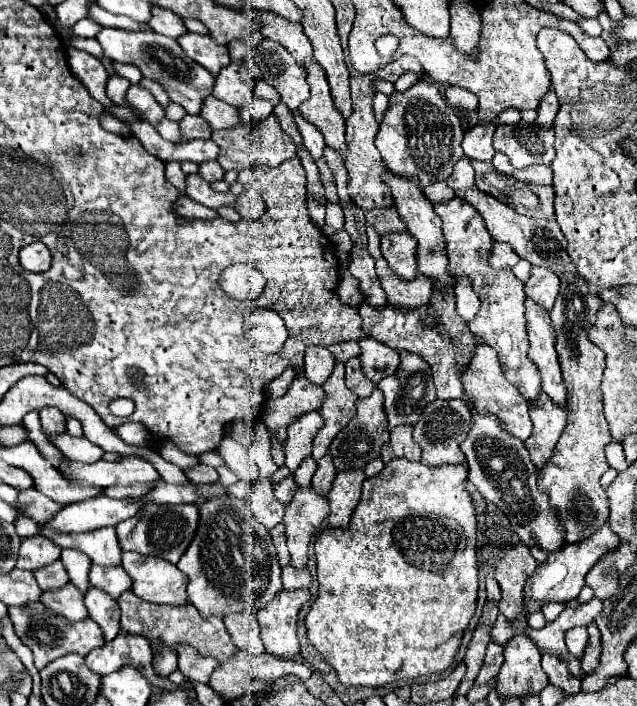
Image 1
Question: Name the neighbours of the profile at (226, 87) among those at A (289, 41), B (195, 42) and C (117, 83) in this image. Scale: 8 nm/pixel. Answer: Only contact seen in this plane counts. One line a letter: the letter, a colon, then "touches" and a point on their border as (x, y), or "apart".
A: apart
B: touches (222, 68)
C: apart

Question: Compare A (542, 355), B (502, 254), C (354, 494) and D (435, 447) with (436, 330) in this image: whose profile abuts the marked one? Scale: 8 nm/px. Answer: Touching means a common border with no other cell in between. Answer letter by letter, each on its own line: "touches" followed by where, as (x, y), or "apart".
A: apart
B: apart
C: apart
D: touches (451, 399)

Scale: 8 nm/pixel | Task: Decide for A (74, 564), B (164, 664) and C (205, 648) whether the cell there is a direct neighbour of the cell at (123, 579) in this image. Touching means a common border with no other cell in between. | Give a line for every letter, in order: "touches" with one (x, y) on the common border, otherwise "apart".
A: touches (88, 575)
B: apart
C: touches (121, 593)

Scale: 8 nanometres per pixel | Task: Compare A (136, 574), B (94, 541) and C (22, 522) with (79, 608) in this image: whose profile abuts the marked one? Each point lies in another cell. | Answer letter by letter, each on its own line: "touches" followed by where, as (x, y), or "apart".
A: apart
B: apart
C: apart

